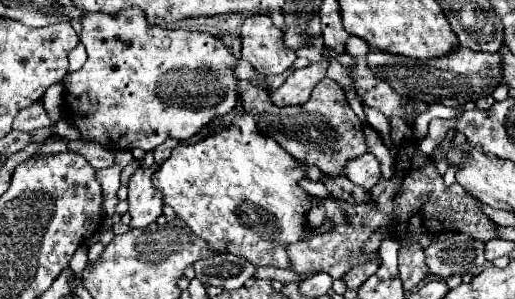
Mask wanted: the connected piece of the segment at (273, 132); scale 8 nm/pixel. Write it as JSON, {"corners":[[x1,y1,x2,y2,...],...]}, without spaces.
{"corners":[[323,79,321,83,317,83,311,99,303,105,291,105,279,109,269,101,267,91,249,85,249,81,239,81,239,97,243,101,245,111,251,113,253,119,259,123,263,135,271,135,275,141,281,143,281,147,289,155,307,165,319,167,325,175,333,177,345,175,345,165,351,159,357,159,369,151,365,143,363,123,349,107,341,85,331,79]]}

